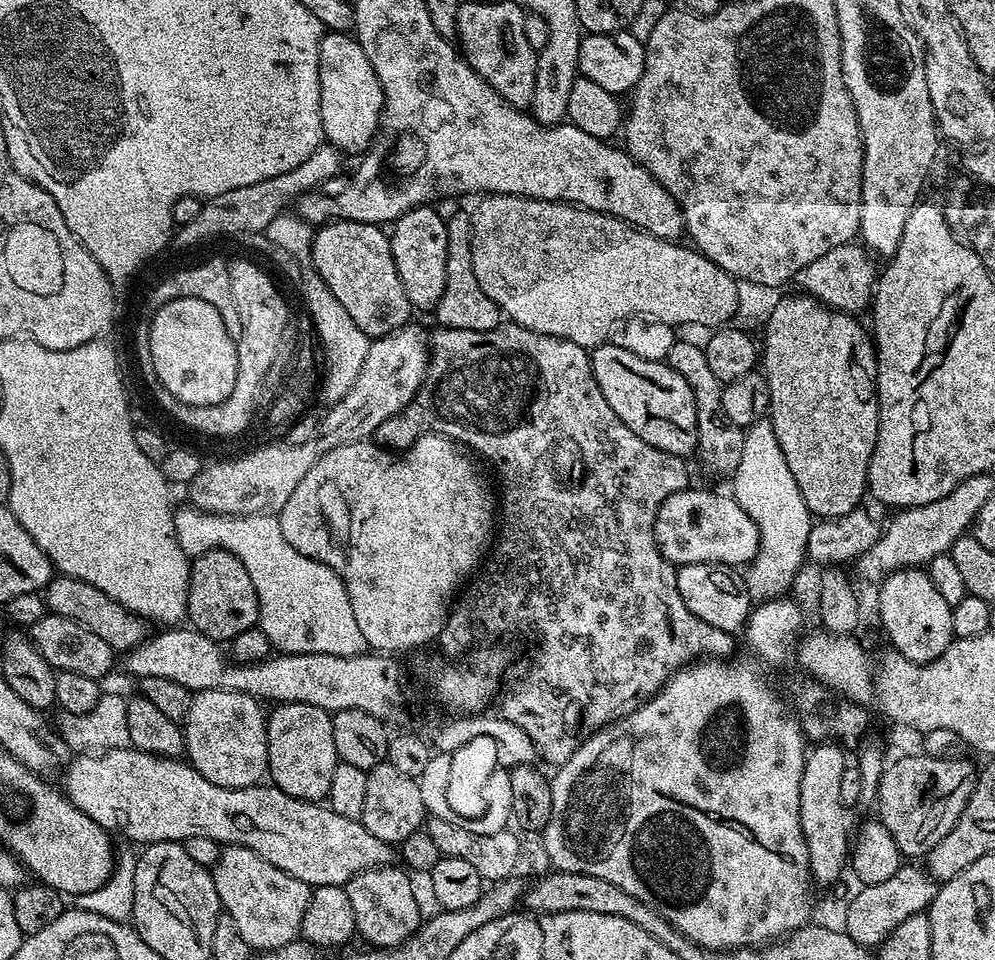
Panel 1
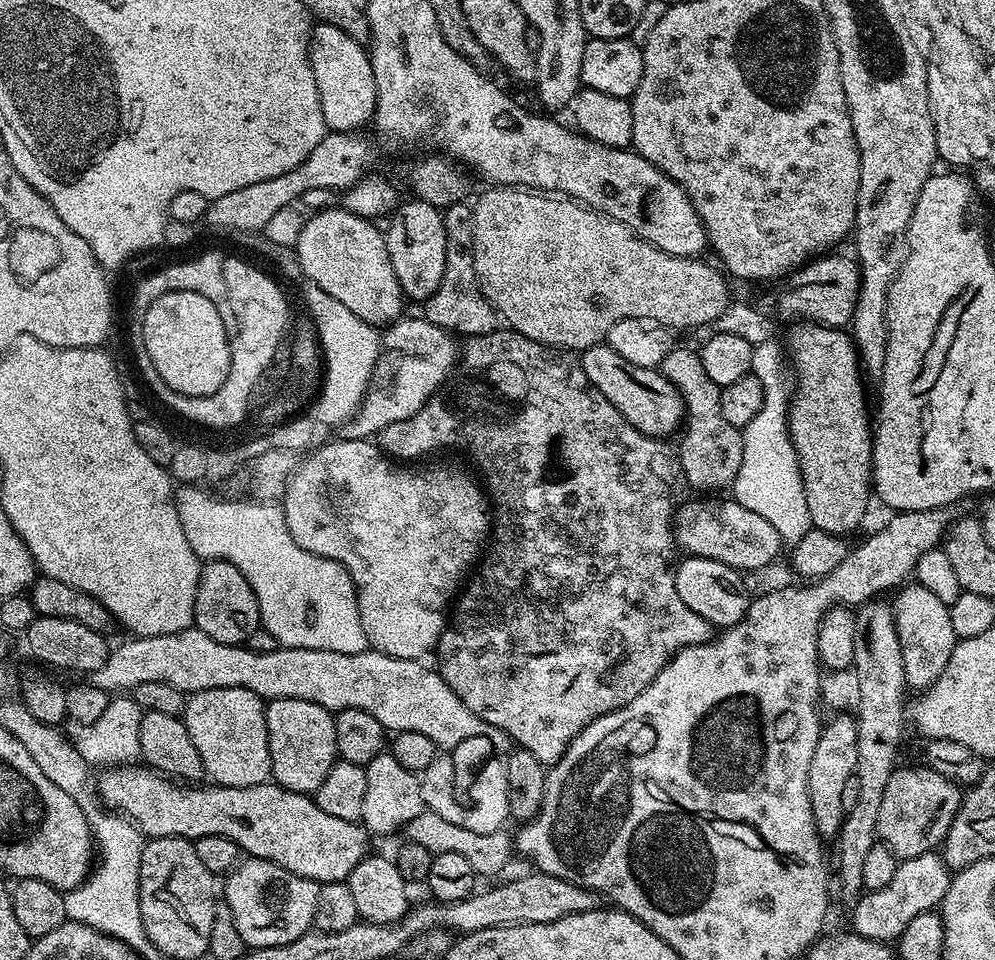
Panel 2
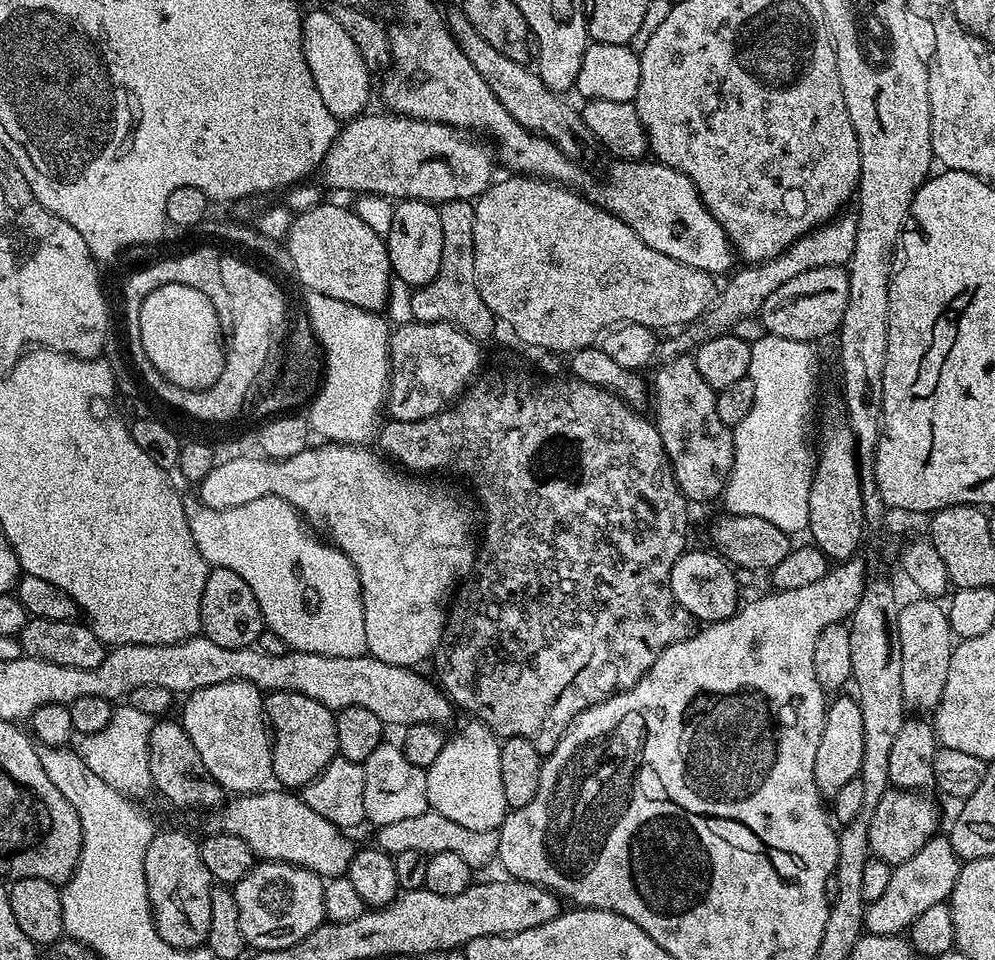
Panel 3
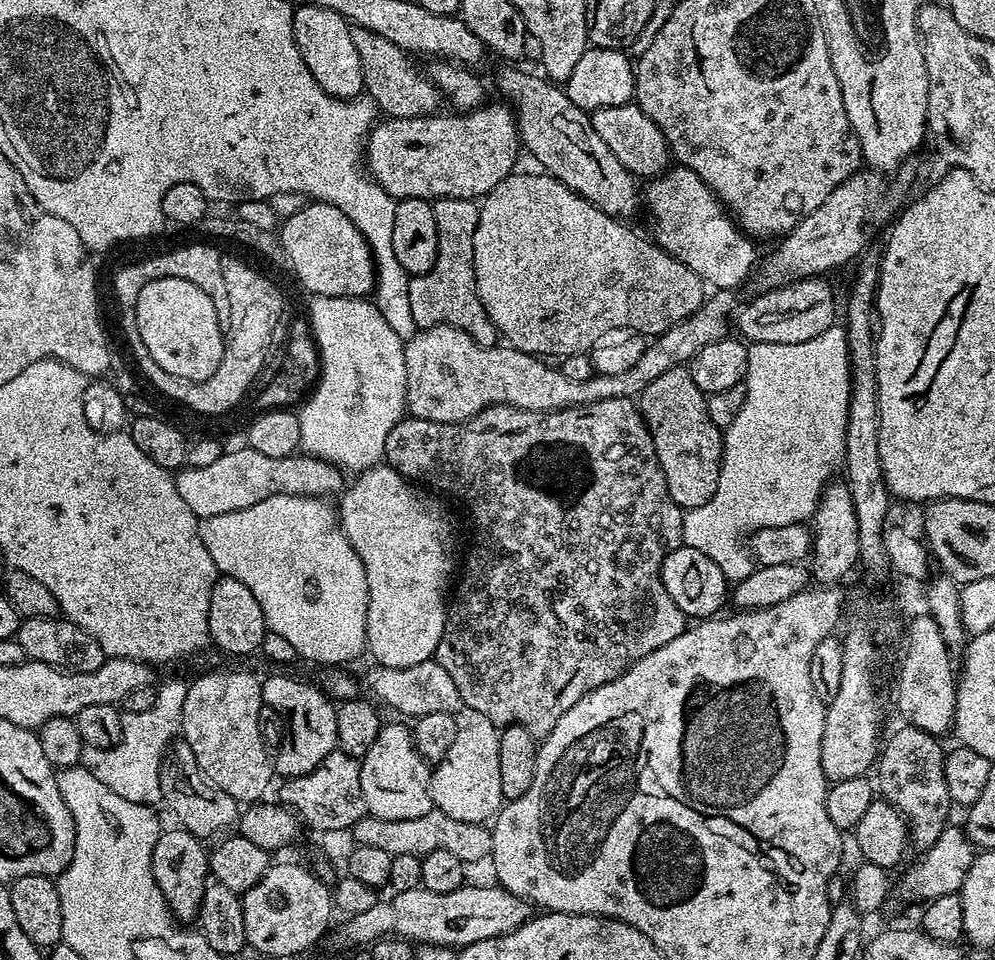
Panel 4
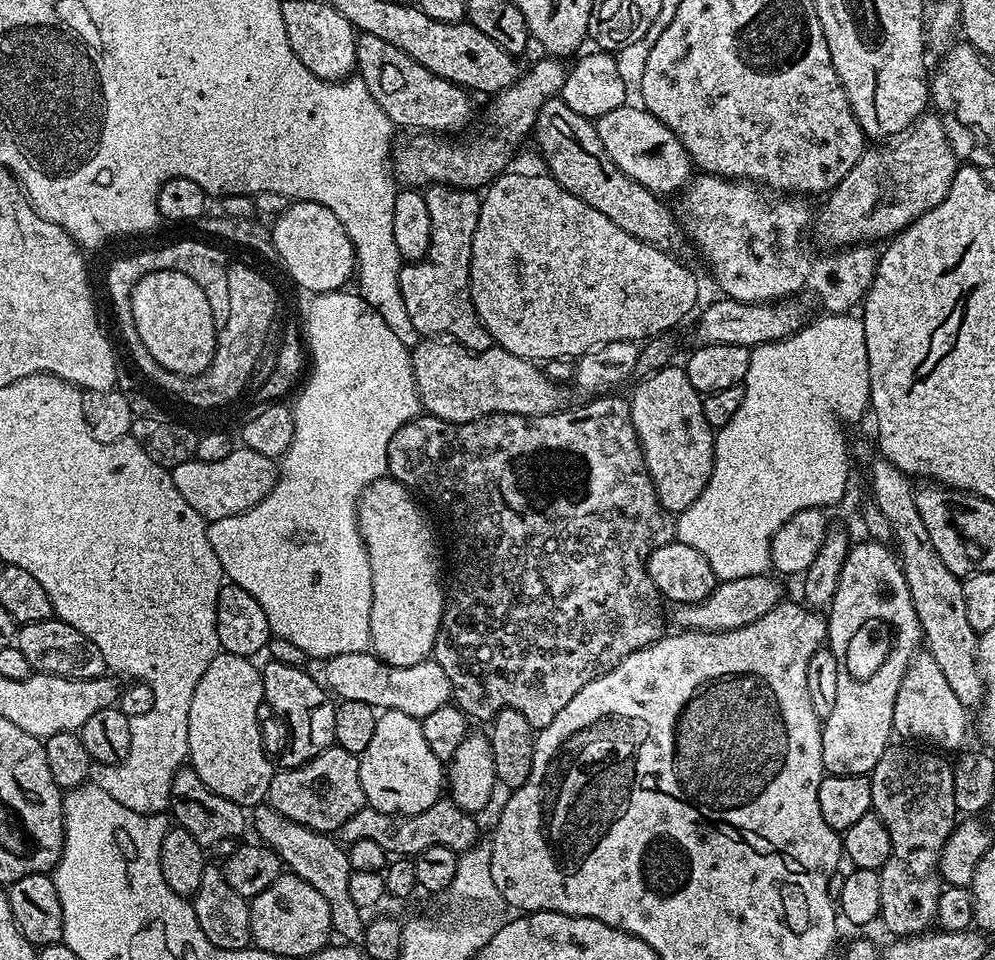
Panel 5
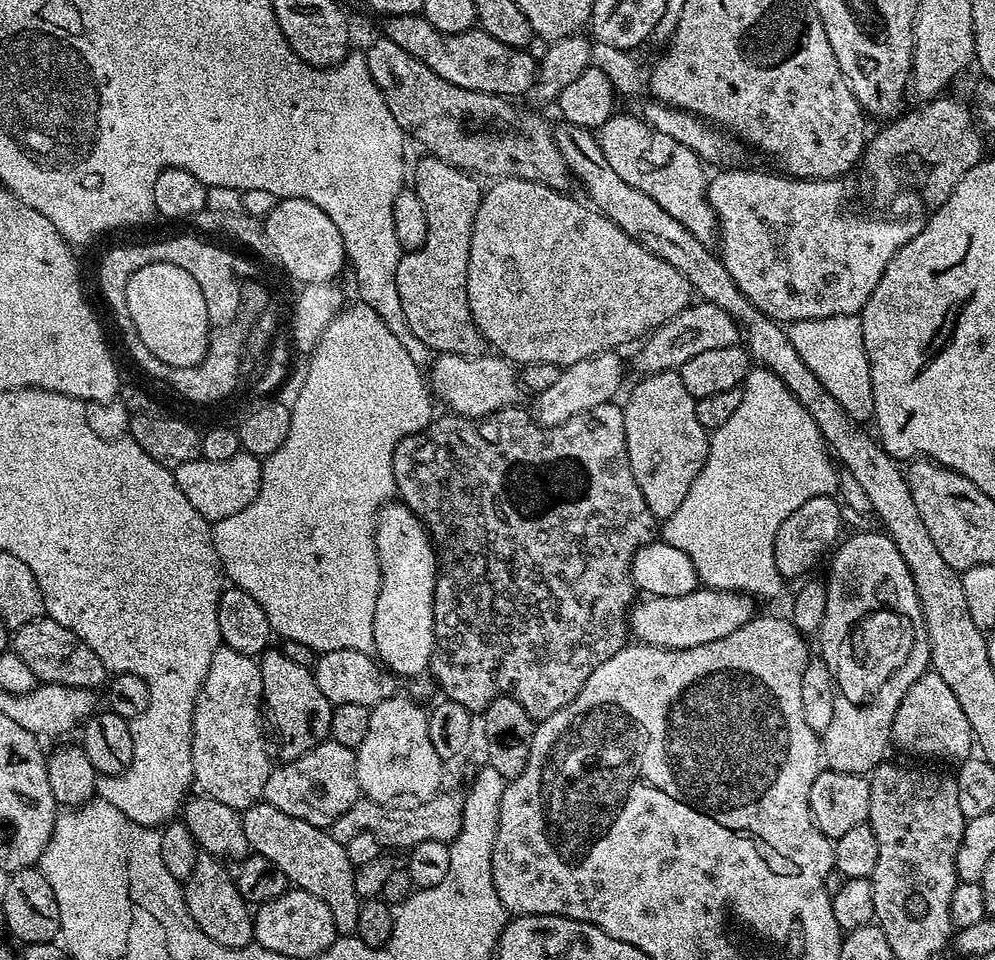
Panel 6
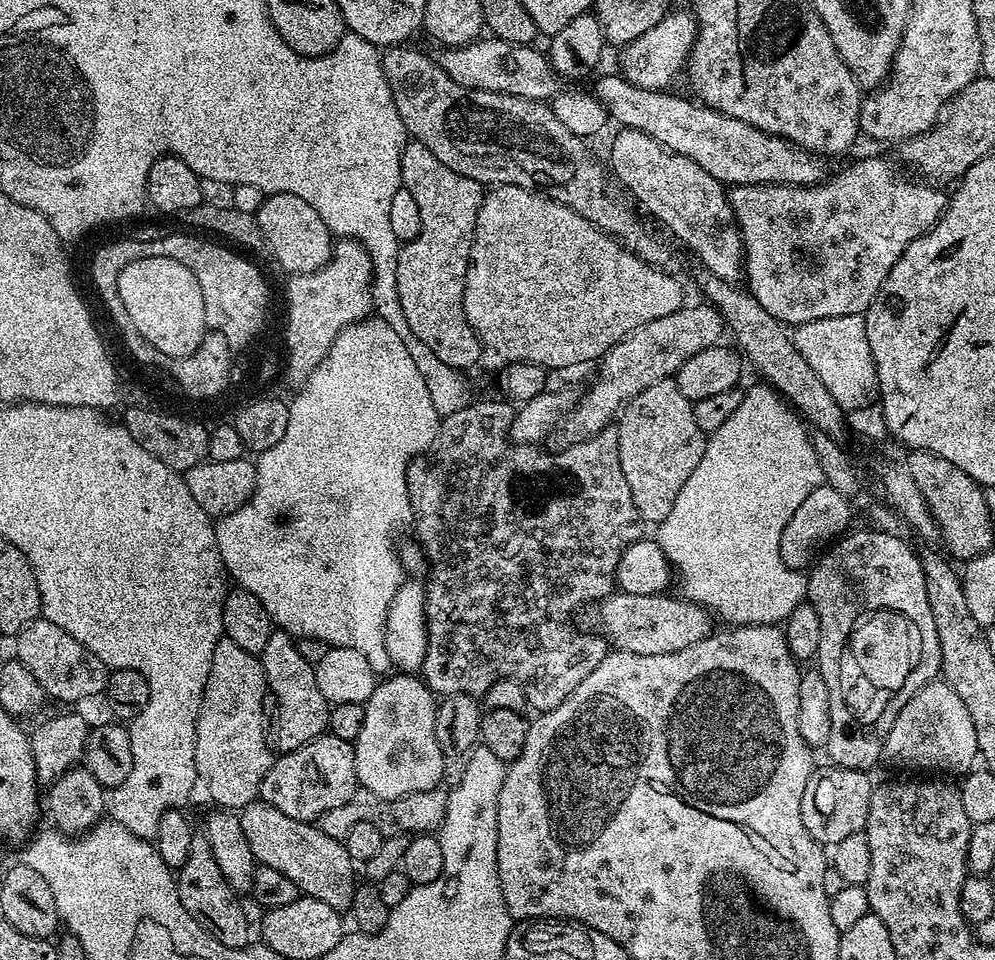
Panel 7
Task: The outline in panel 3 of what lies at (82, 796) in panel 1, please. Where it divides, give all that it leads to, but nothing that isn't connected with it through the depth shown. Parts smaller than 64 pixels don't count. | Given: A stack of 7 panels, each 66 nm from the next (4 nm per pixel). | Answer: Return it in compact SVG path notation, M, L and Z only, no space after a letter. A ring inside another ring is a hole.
M288 790L272 791L233 795L219 809L219 827L223 831L234 834L234 838L242 838L242 842L246 842L246 846L250 846L253 857L259 858L261 861L296 864L300 868L316 872L322 878L345 875L354 855L354 847L352 848L351 842L344 837L347 835L330 822L326 822L326 818L322 818L320 814L314 814L314 810L310 810L310 806L306 806L306 802L299 795Z

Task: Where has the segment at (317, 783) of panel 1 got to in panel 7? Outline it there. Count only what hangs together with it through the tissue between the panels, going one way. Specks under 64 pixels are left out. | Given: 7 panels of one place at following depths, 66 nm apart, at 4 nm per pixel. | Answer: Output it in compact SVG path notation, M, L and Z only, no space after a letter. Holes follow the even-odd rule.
M273 630L266 646L259 652L260 665L264 671L267 691L276 699L276 717L270 720L270 744L277 753L293 752L306 742L328 732L330 706L318 690L316 670L298 654L296 640L288 632Z

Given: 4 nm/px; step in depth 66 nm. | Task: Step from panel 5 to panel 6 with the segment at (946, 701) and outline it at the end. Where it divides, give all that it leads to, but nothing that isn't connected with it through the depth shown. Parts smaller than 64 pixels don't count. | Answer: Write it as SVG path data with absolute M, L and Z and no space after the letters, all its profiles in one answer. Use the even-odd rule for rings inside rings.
M931 670L906 690L906 698L898 706L892 723L892 744L904 752L913 752L916 756L933 756L936 760L959 762L969 759L974 752L974 737L958 698L954 698L950 686Z

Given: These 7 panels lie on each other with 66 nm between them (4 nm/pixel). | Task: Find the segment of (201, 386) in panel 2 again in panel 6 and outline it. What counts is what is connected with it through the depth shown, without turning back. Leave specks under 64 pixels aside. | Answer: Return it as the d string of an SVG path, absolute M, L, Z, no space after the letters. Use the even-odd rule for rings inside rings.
M154 262L142 264L126 282L126 306L130 314L130 322L136 328L136 337L166 366L181 368L182 366L198 366L202 358L206 358L208 349L208 333L210 321L206 314L206 298L202 294L202 286L194 282L194 277L186 274L182 266L174 266L170 262Z

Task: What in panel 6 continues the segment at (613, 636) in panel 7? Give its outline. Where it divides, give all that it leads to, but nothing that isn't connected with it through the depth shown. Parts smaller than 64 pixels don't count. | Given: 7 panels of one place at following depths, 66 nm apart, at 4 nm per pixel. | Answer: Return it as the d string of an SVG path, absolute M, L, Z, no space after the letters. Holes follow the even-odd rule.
M697 587L695 592L681 596L648 596L644 601L633 603L630 608L630 632L639 643L653 644L656 648L693 648L706 646L706 642L718 642L726 634L734 634L746 622L758 615L757 601L742 592L720 592L717 588Z

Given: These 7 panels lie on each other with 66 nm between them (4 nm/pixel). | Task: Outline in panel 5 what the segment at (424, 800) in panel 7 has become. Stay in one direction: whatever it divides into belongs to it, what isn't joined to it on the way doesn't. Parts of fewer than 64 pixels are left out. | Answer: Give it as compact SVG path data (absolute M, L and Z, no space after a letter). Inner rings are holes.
M441 798L437 804L430 806L430 810L422 810L422 814L409 816L382 814L382 810L366 806L358 810L358 814L350 818L350 822L340 827L338 836L345 845L352 844L355 840L369 840L377 846L382 846L384 852L396 858L414 858L422 854L422 850L430 850L430 846L446 846L459 854L467 852L481 839L476 820L477 817L473 813L463 812L448 798Z

